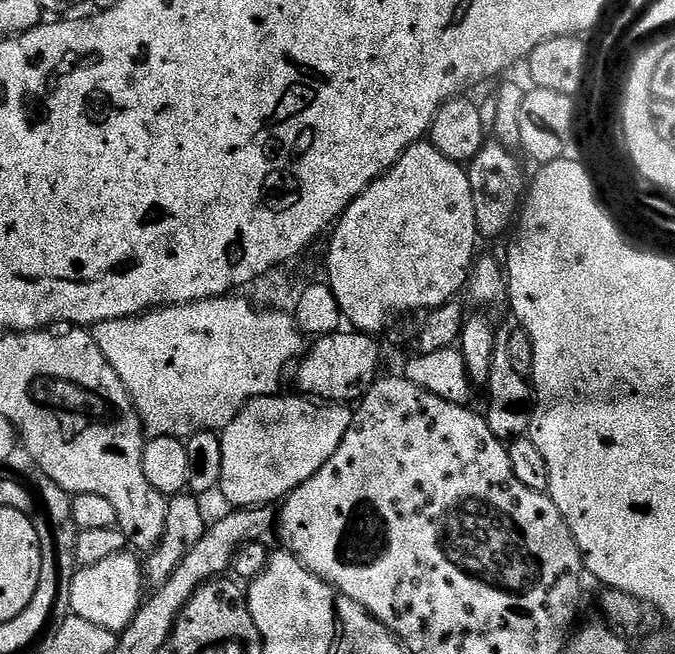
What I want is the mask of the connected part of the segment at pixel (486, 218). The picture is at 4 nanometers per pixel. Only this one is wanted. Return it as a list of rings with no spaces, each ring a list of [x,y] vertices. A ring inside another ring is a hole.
[[[495,142],[485,143],[484,148],[469,160],[466,171],[470,180],[470,190],[474,194],[474,218],[481,237],[500,236],[513,227],[526,192],[526,176],[515,160],[513,149]]]

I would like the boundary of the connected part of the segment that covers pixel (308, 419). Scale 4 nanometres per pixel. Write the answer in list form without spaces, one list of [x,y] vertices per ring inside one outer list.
[[[298,394],[284,395],[251,399],[234,421],[221,431],[222,478],[219,491],[231,507],[263,507],[281,501],[326,464],[352,428],[353,411],[343,403],[317,402]]]

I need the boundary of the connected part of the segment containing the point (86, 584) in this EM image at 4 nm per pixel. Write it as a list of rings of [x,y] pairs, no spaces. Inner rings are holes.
[[[125,550],[97,562],[95,566],[76,570],[68,588],[71,615],[86,618],[86,622],[94,622],[94,626],[102,626],[117,634],[126,631],[146,596],[145,565],[141,557],[135,555],[139,556],[135,551]]]

